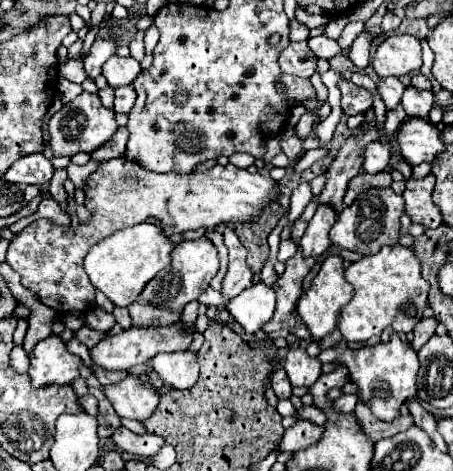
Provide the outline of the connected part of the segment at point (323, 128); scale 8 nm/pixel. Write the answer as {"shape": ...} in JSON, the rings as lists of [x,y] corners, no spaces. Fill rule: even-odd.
{"shape":[[[336,104],[336,106],[332,106],[330,116],[316,126],[316,134],[318,134],[320,142],[322,142],[322,148],[328,148],[328,144],[330,144],[330,140],[334,136],[336,124],[340,122],[340,118],[342,118],[342,108],[340,108],[340,104]]]}

